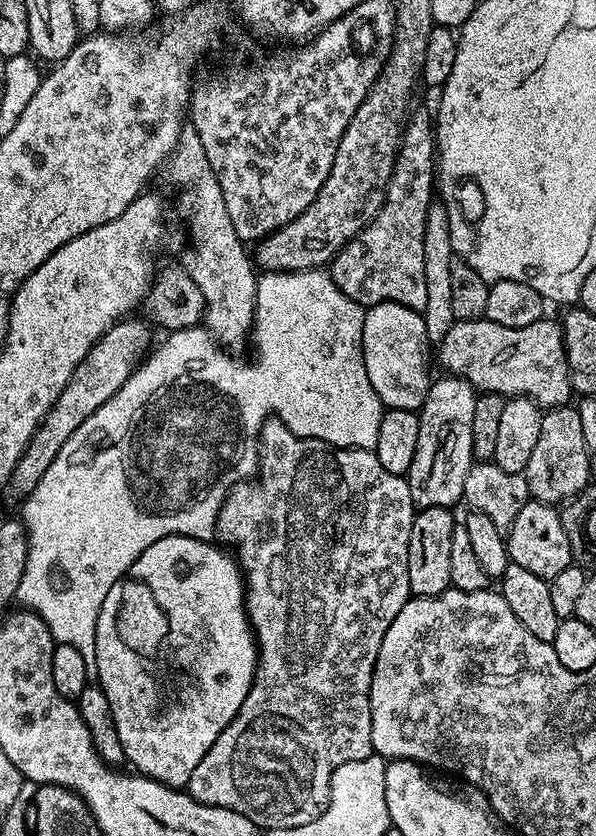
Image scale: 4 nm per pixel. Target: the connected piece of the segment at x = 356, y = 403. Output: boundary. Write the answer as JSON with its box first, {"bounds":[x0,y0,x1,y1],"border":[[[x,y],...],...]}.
{"bounds":[15,268,386,665],"border":[[[310,268],[307,272],[264,272],[256,282],[256,321],[252,324],[251,334],[251,339],[254,341],[254,344],[256,340],[256,361],[254,361],[253,364],[243,364],[240,358],[229,354],[225,349],[221,348],[220,345],[217,344],[216,339],[209,334],[208,329],[203,326],[183,328],[177,332],[168,332],[167,335],[165,335],[164,345],[162,345],[156,353],[153,351],[151,355],[147,357],[147,360],[137,367],[136,371],[132,373],[132,377],[118,390],[118,394],[114,394],[114,398],[110,398],[110,402],[102,402],[102,406],[98,406],[98,410],[94,410],[94,414],[90,414],[90,418],[86,418],[86,422],[82,422],[82,426],[78,426],[78,430],[74,430],[74,434],[70,434],[66,446],[62,446],[62,450],[58,450],[58,458],[54,458],[54,462],[50,462],[50,470],[46,470],[46,474],[42,474],[42,482],[38,482],[38,486],[36,486],[28,498],[23,501],[22,507],[24,507],[24,513],[22,513],[22,519],[24,529],[28,531],[28,554],[26,556],[26,570],[22,574],[22,582],[18,582],[15,603],[19,605],[21,609],[35,612],[36,615],[41,616],[44,621],[48,623],[48,628],[52,631],[52,638],[57,644],[69,644],[70,646],[74,646],[74,650],[78,650],[82,653],[82,658],[86,658],[88,665],[95,665],[96,655],[94,654],[94,642],[96,641],[98,614],[102,610],[102,602],[106,602],[106,594],[110,594],[110,586],[117,584],[119,580],[126,575],[129,566],[144,553],[146,546],[154,546],[154,542],[158,542],[158,538],[166,538],[167,536],[189,536],[195,540],[211,541],[213,537],[215,537],[216,519],[222,510],[224,500],[230,494],[230,490],[236,484],[251,481],[260,467],[259,435],[260,428],[265,420],[273,416],[275,419],[283,422],[296,436],[305,436],[306,438],[321,440],[322,442],[330,442],[339,448],[375,449],[376,443],[378,442],[378,426],[382,426],[382,418],[386,411],[386,405],[378,398],[374,386],[370,386],[370,374],[366,374],[366,362],[362,354],[362,326],[364,325],[364,314],[365,309],[362,305],[358,302],[354,302],[346,294],[342,294],[342,290],[333,282],[331,275],[329,275],[327,271],[319,268]]]}

